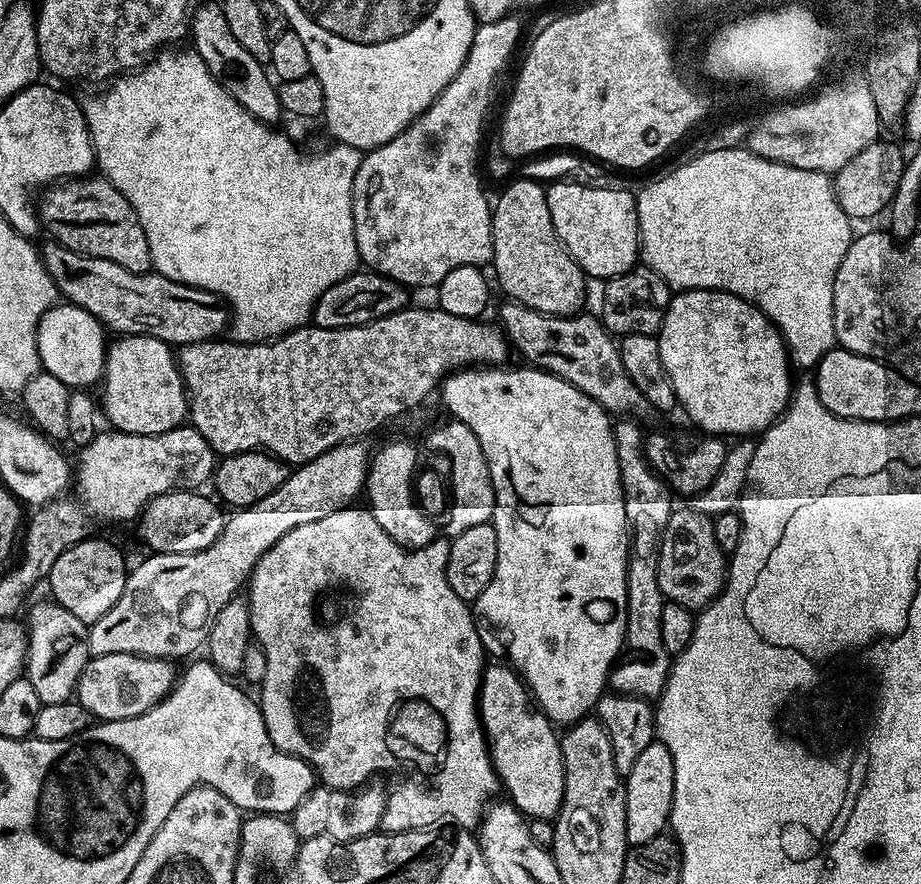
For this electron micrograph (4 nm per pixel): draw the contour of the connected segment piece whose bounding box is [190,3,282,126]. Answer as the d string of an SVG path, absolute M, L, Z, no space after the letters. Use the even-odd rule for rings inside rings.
M219 3L203 4L190 17L191 47L200 55L202 62L206 62L206 70L214 74L214 78L236 99L237 104L241 104L251 116L258 118L263 124L275 125L275 120L281 119L282 113L276 93L277 85L269 69L234 39L234 33L230 31L226 14Z

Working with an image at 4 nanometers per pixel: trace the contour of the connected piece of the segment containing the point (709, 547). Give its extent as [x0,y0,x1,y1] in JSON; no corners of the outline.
[658,506,726,610]

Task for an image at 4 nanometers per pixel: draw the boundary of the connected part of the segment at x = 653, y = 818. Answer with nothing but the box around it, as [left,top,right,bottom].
[624,738,674,845]

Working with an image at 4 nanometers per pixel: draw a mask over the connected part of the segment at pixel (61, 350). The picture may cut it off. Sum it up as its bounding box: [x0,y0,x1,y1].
[36,302,110,390]

